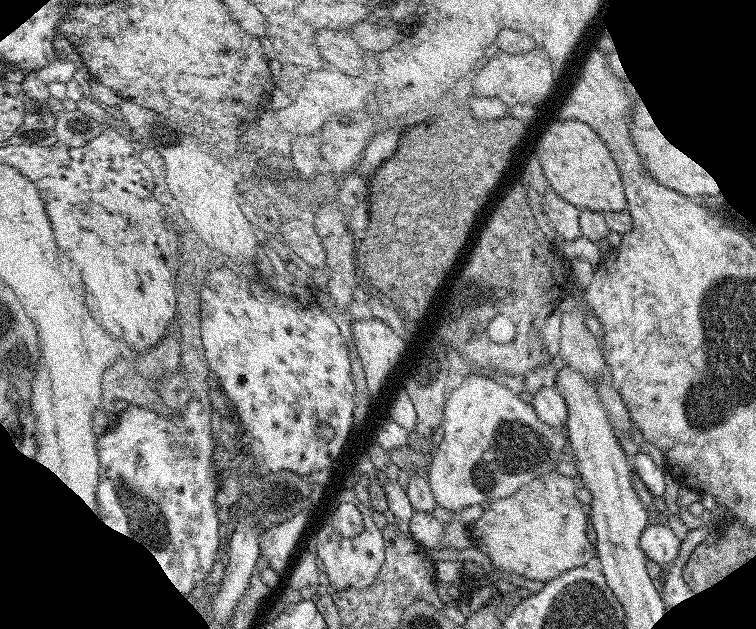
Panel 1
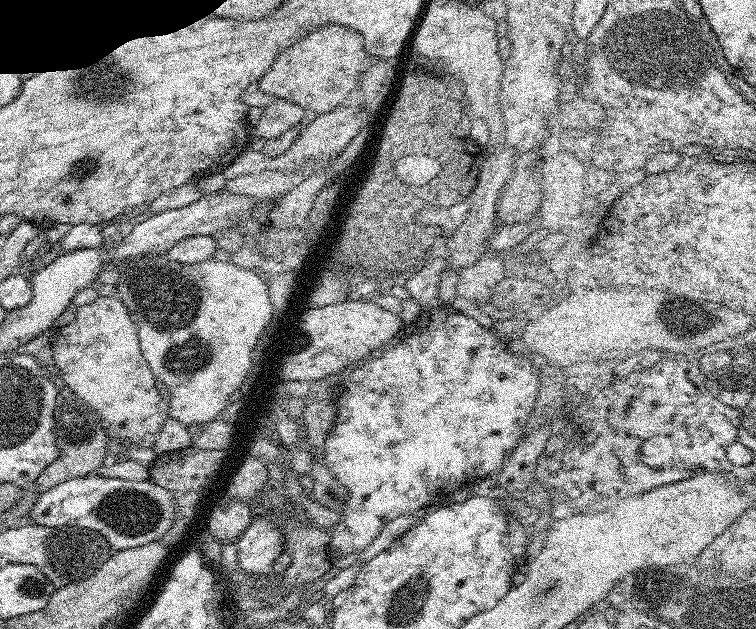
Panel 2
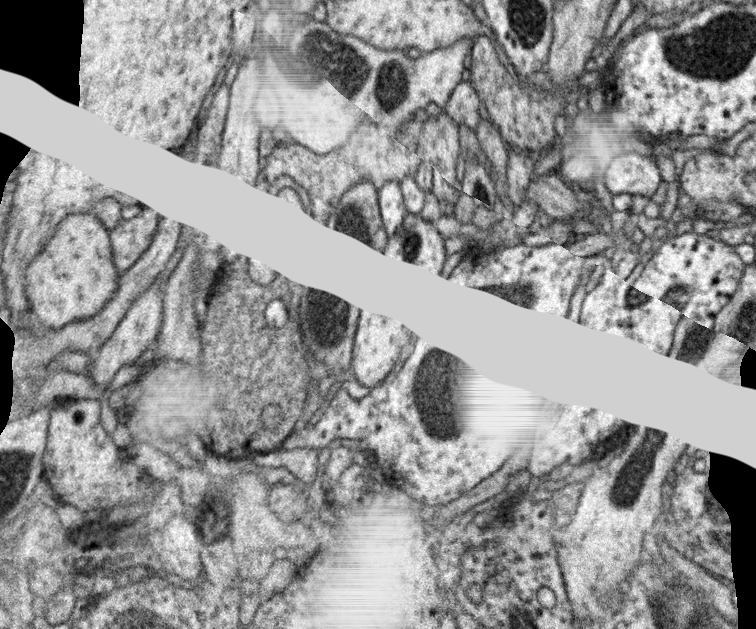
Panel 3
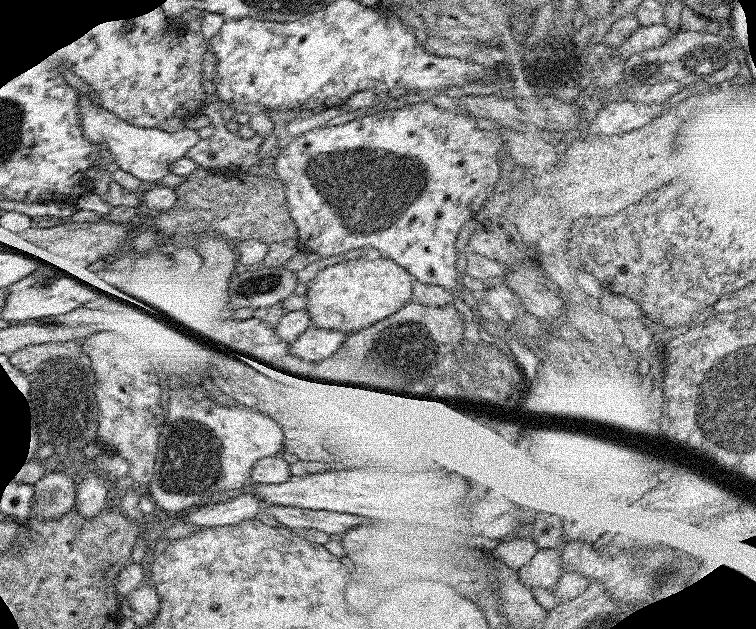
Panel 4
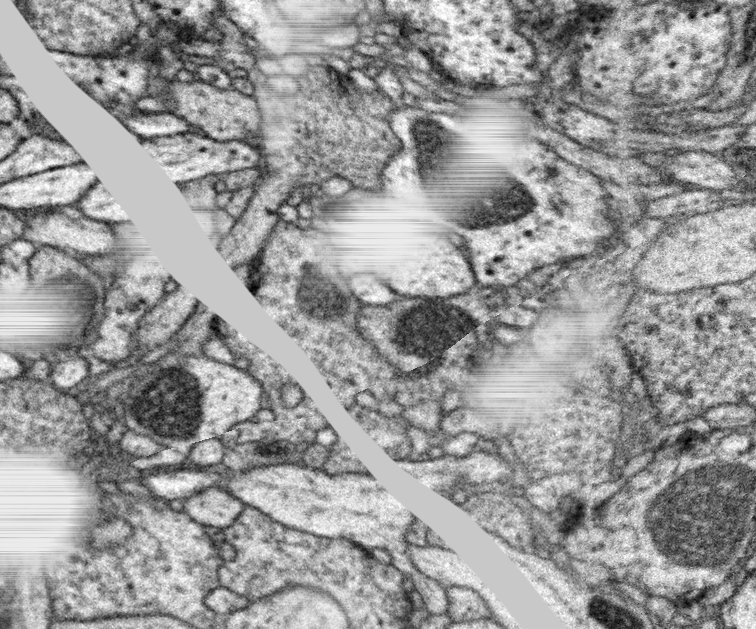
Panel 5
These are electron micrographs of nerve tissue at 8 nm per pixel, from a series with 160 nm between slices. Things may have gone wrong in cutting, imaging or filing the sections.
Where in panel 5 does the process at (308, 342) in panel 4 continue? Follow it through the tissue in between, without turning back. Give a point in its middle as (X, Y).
(369, 291)

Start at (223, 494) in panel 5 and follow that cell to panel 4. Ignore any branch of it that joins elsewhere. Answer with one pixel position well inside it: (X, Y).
(316, 520)

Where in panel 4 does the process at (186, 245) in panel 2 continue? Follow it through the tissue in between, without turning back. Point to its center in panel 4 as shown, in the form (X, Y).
(268, 471)

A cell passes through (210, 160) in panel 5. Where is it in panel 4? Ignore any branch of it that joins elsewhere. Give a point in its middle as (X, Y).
(63, 285)

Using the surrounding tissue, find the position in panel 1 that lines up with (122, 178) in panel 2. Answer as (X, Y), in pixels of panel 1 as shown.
(661, 385)

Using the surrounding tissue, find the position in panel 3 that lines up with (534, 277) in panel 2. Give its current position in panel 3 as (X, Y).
(344, 503)

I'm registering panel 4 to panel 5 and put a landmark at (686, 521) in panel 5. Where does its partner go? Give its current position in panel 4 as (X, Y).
(734, 405)

